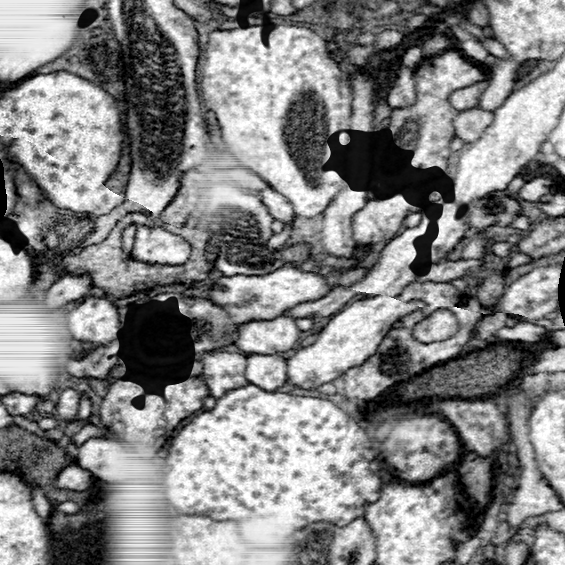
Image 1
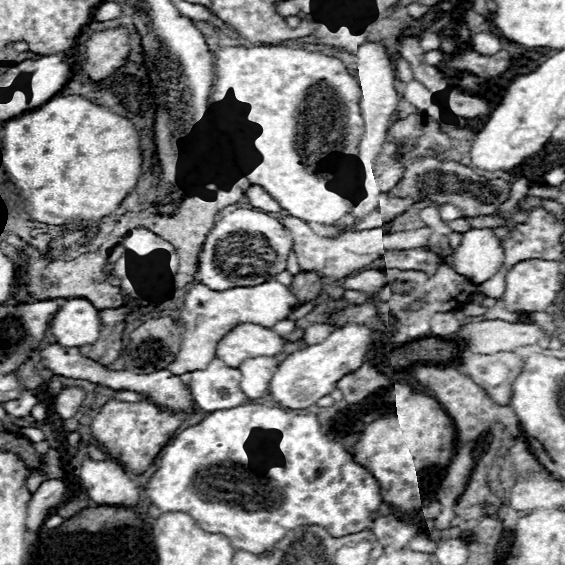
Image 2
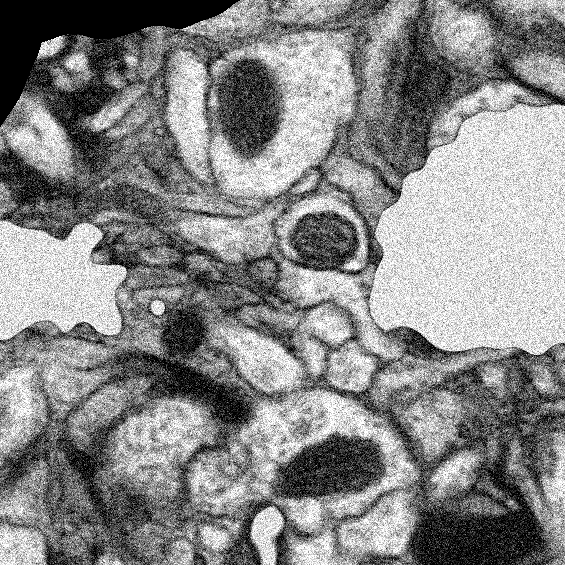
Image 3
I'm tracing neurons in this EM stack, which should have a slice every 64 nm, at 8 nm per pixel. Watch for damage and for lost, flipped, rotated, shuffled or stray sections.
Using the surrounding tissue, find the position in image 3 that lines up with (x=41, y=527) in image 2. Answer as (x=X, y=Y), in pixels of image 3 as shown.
(x=527, y=510)

